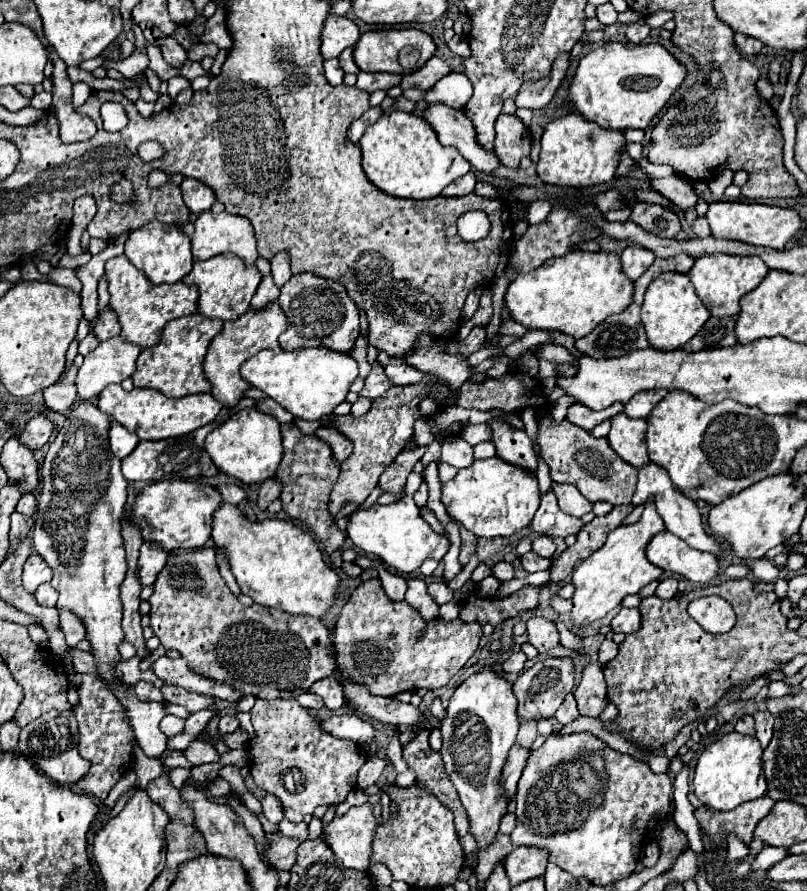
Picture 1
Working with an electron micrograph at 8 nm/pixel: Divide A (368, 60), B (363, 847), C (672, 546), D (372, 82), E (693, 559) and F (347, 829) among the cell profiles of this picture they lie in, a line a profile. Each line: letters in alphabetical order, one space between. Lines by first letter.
A
B F
C E
D

